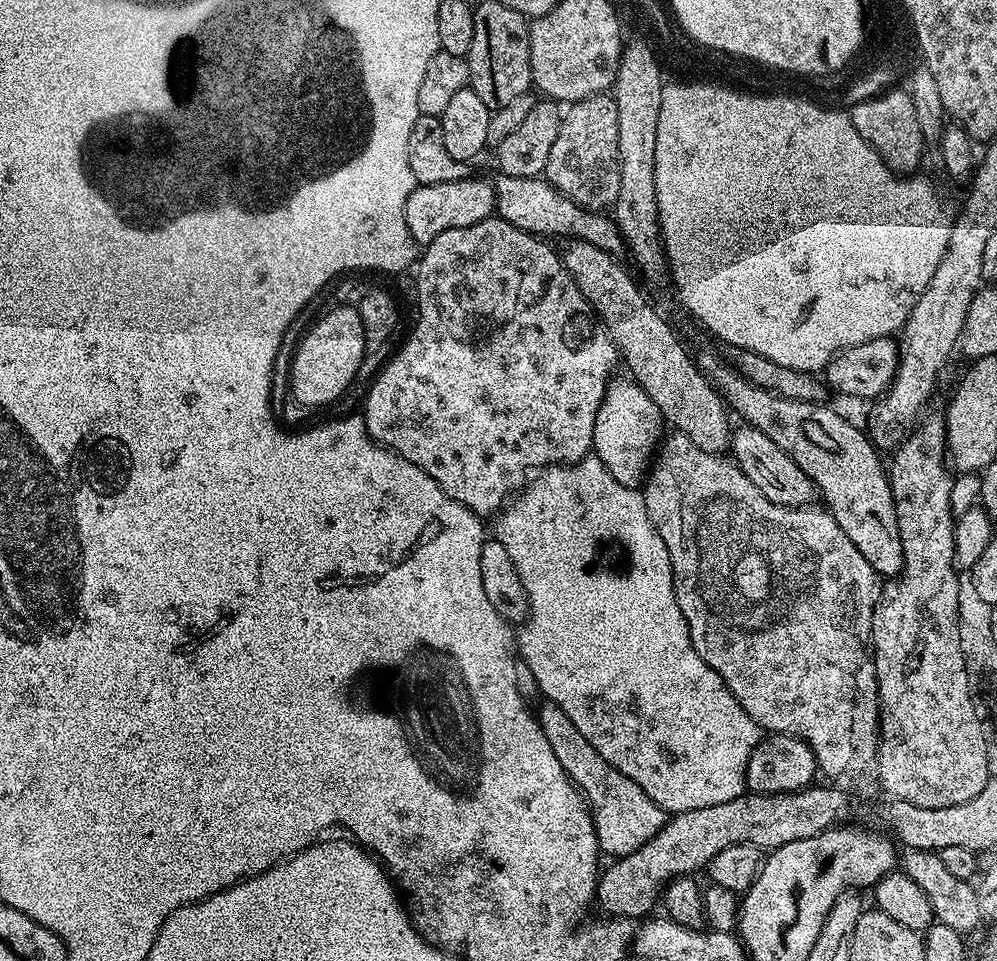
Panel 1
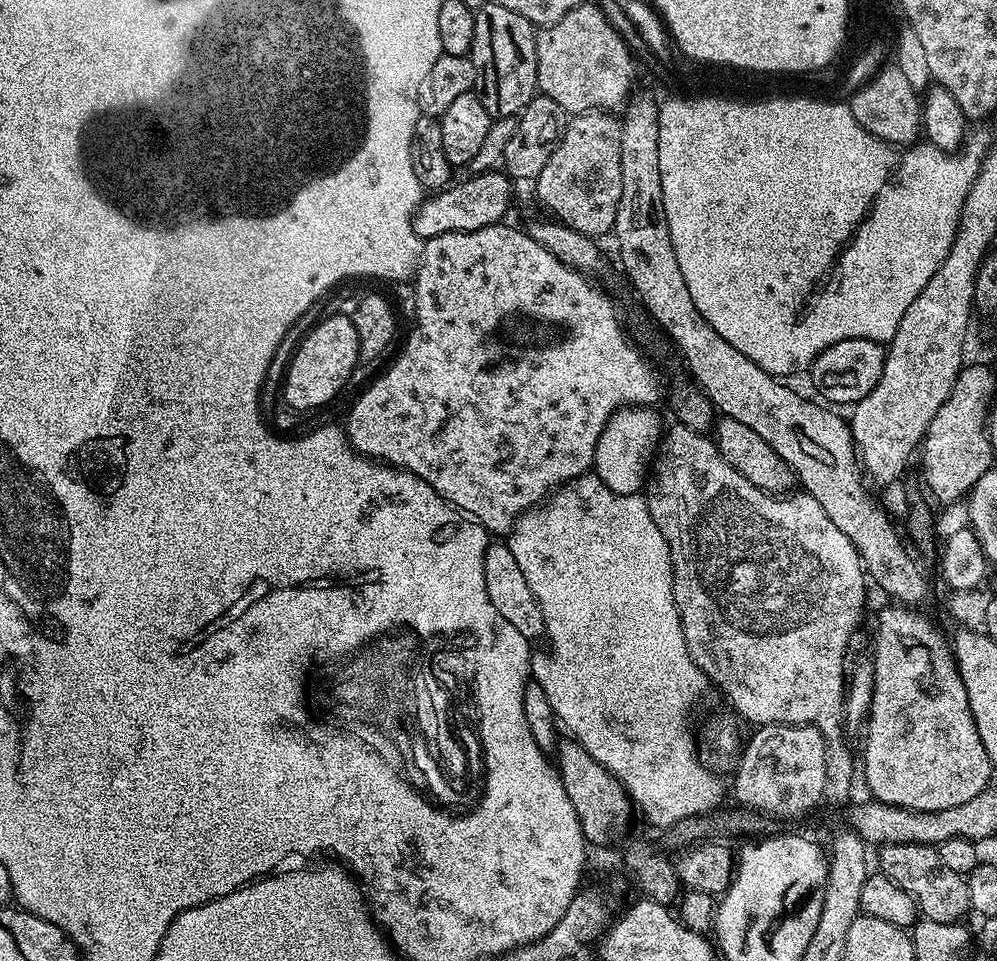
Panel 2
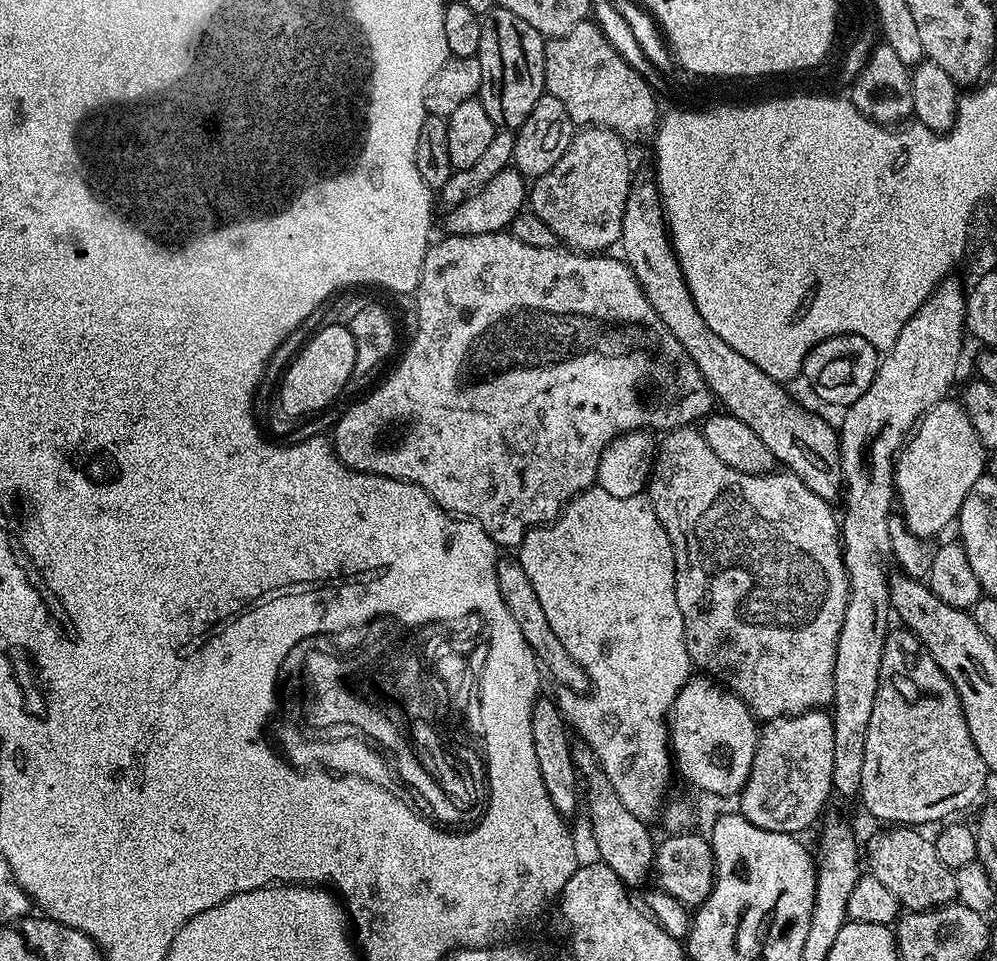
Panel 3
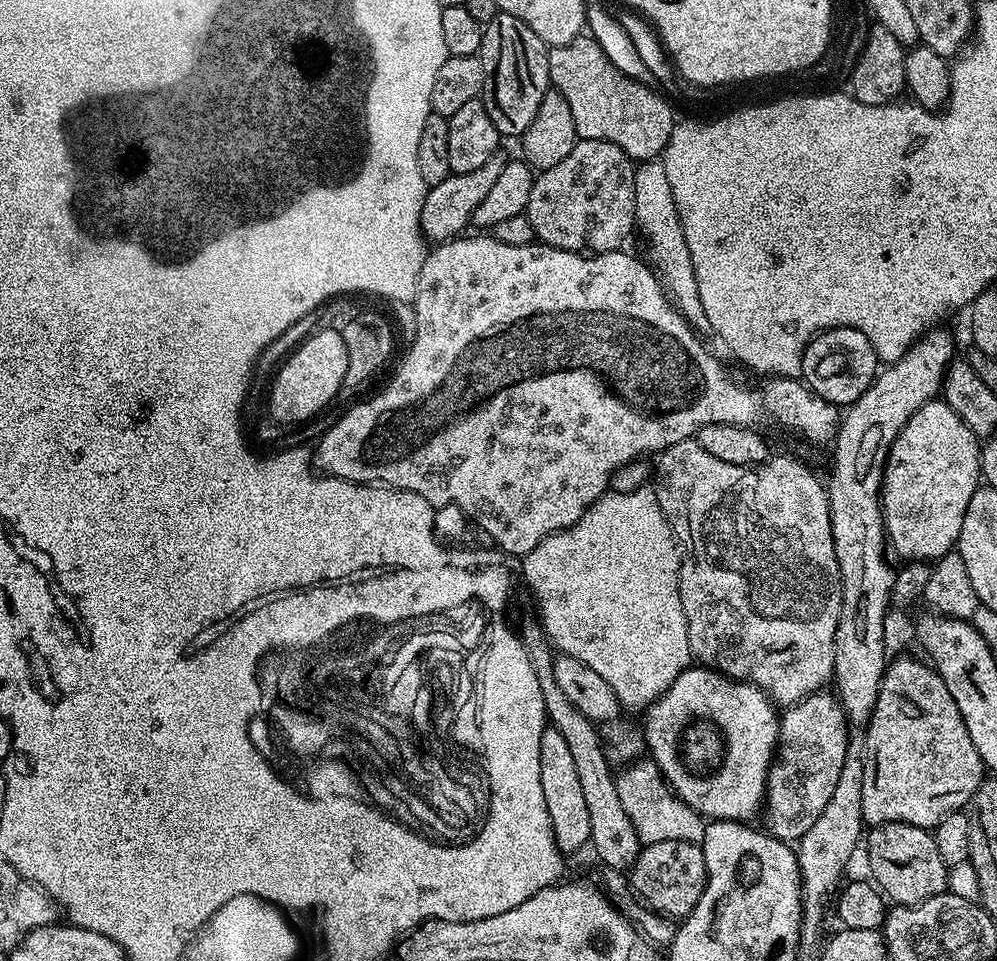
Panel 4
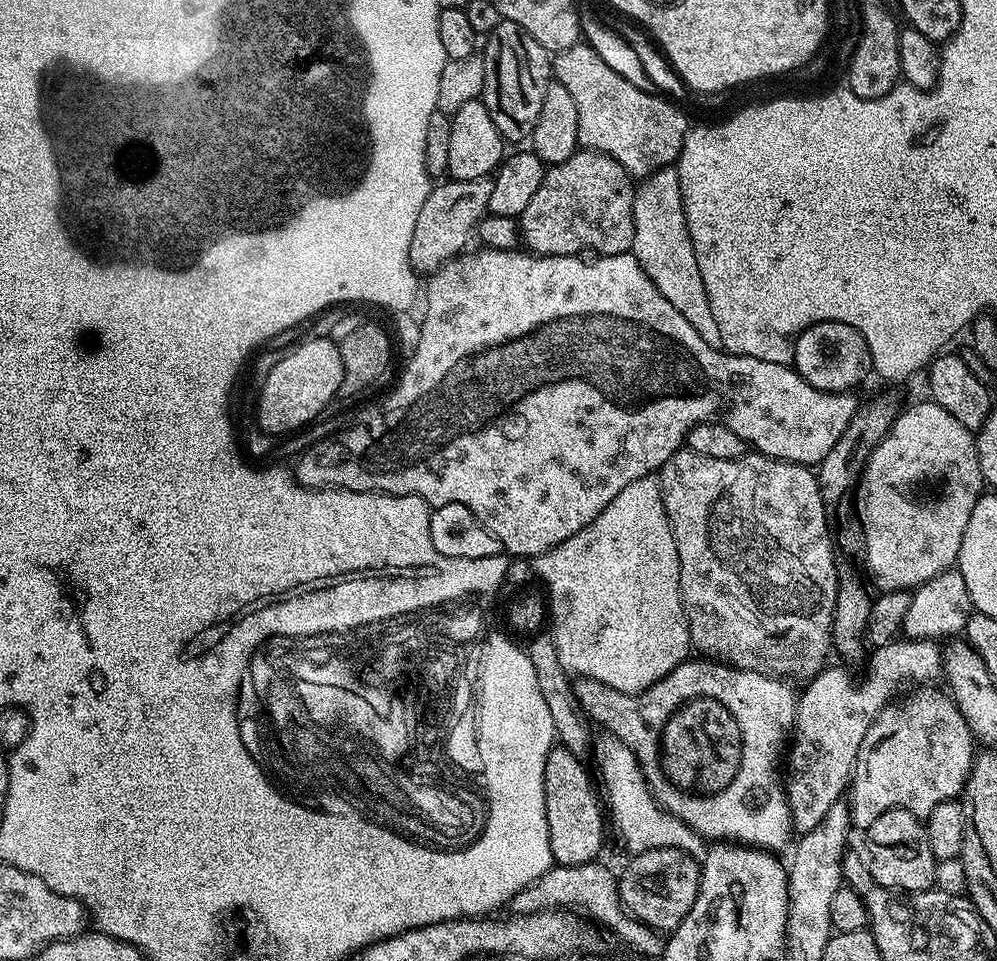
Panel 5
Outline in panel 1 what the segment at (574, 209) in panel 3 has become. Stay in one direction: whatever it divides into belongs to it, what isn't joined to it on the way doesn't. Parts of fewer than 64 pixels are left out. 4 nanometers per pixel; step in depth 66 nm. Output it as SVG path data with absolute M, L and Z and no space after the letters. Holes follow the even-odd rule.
M601 94L585 100L574 100L563 109L558 126L558 138L554 138L554 147L550 149L550 158L546 158L542 176L566 198L570 198L583 208L608 210L615 205L618 198L620 159L618 158L618 106L611 95Z

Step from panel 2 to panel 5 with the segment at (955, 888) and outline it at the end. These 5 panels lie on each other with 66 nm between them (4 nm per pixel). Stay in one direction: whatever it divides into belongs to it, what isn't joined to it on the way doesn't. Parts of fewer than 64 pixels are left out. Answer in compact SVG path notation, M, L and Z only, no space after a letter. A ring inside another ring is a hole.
M895 808L878 814L866 829L868 852L866 863L870 874L883 888L898 892L926 892L935 885L937 858L930 850L930 838L924 829L925 821L910 814L910 810Z

